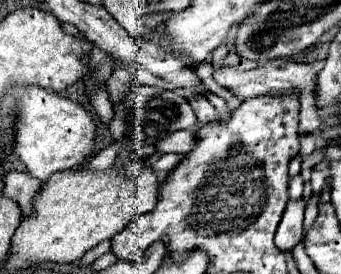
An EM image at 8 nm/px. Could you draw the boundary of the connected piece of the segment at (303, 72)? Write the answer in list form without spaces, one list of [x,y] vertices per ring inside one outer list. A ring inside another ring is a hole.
[[[275,58],[267,60],[263,66],[257,66],[253,70],[239,70],[235,66],[221,66],[213,70],[213,80],[221,84],[223,88],[231,90],[237,98],[253,98],[259,94],[281,94],[281,92],[293,92],[299,90],[299,102],[301,102],[301,116],[299,116],[299,131],[310,133],[319,128],[319,116],[315,112],[315,78],[317,78],[317,68],[313,64],[301,64],[301,62],[291,62],[287,58]]]

